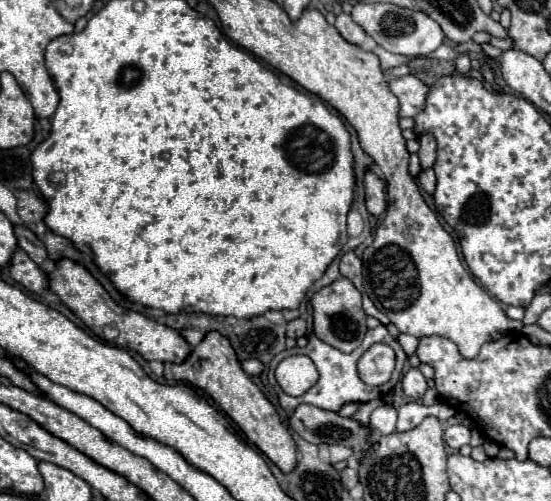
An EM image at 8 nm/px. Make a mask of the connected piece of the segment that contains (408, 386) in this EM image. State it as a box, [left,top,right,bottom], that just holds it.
[401,368,427,400]

